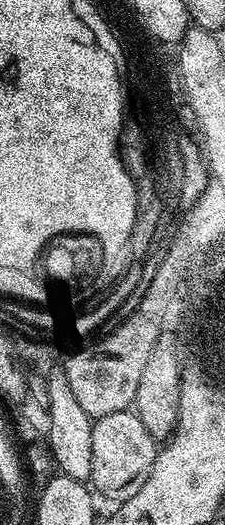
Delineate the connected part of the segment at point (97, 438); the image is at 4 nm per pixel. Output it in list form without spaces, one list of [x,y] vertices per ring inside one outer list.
[[[127,409],[97,419],[92,428],[92,472],[89,476],[93,489],[113,504],[127,502],[144,488],[144,480],[148,480],[152,472],[158,451],[156,439],[144,428],[137,413]]]

